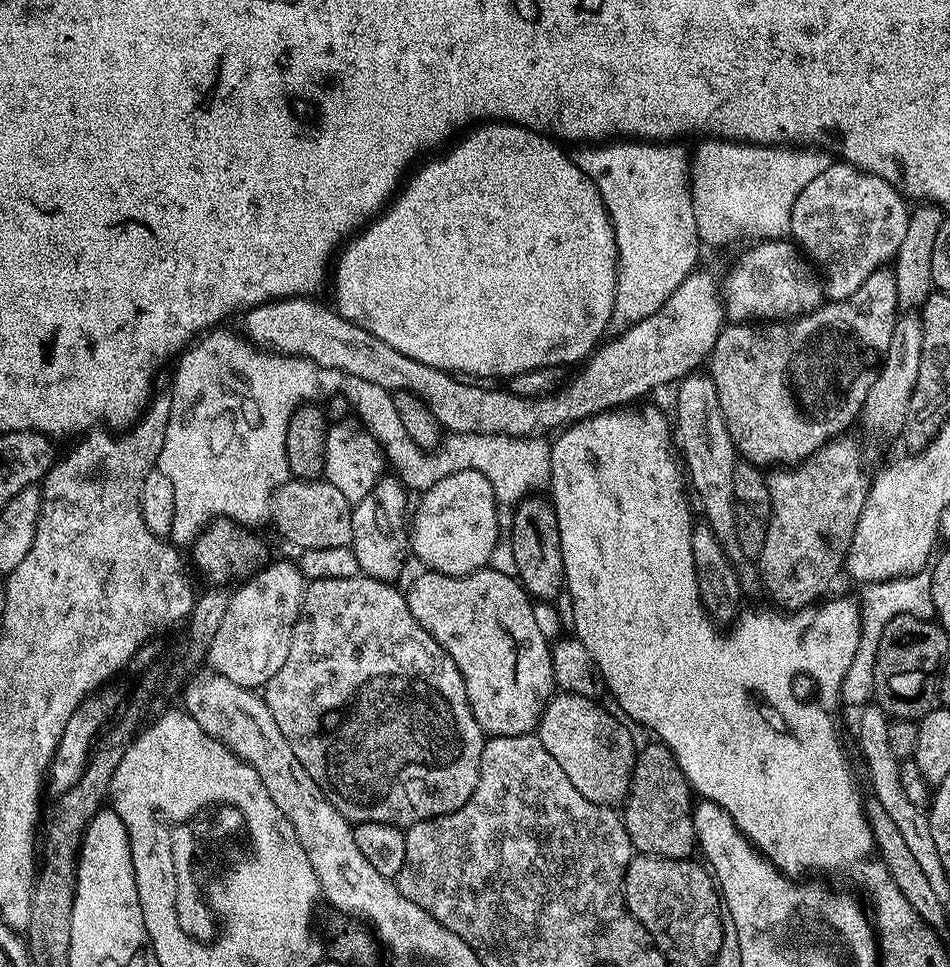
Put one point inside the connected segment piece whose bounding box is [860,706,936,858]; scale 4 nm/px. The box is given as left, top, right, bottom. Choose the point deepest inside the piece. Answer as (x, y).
(913, 821)

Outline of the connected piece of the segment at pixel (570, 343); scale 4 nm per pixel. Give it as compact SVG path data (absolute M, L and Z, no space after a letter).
M484 122L464 135L447 149L449 152L445 156L433 155L428 158L433 160L425 159L425 164L421 163L403 181L391 203L339 249L334 260L336 277L332 280L332 296L336 299L334 310L343 320L365 328L370 334L374 334L374 338L398 350L398 354L406 354L406 358L414 358L414 362L422 362L426 366L434 366L438 370L459 374L464 378L507 378L526 370L559 369L560 364L579 365L601 343L600 335L603 334L608 319L614 315L617 270L615 231L600 200L599 191L594 182L575 164L573 157L560 149L563 147L558 146L557 141L541 133L531 132L521 124Z

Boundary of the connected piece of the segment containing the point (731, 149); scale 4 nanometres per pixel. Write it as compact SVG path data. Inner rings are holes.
M719 138L703 141L697 156L690 160L690 185L694 222L699 239L706 245L720 248L742 236L756 236L761 241L779 240L789 235L792 227L792 207L802 190L822 174L834 160L827 151L816 146L773 146L741 144Z

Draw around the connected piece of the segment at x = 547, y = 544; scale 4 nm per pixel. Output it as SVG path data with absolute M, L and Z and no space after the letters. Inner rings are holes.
M529 494L515 505L512 516L510 547L516 563L516 576L524 591L536 602L552 602L565 591L564 563L560 553L560 535L556 529L556 512L551 499Z

